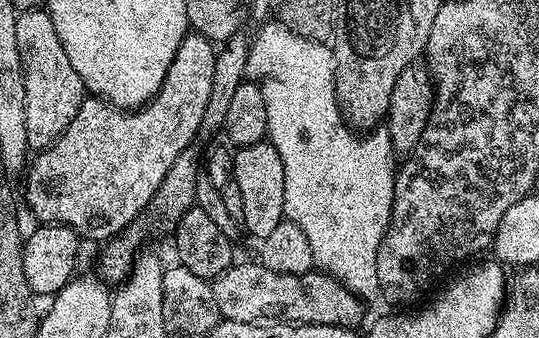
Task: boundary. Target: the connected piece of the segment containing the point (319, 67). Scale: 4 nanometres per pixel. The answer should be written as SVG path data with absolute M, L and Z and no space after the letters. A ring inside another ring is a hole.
M267 22L260 28L263 29L256 36L252 35L249 40L246 75L254 83L258 84L261 90L261 98L265 98L267 136L269 137L269 143L277 150L277 154L281 154L281 166L285 168L285 213L289 214L290 219L296 221L299 228L307 235L309 250L315 254L316 258L314 267L318 271L326 272L334 280L340 280L342 284L346 284L347 288L355 296L362 297L364 295L363 292L370 292L373 298L378 297L379 283L377 282L377 266L375 263L377 262L377 250L381 246L382 237L387 233L387 227L391 221L395 173L397 171L397 153L389 142L389 134L386 127L376 127L370 134L363 135L356 134L349 127L347 121L344 120L339 112L338 102L335 101L335 54L324 41L305 38L278 22ZM307 156L315 156L315 164L307 164Z

